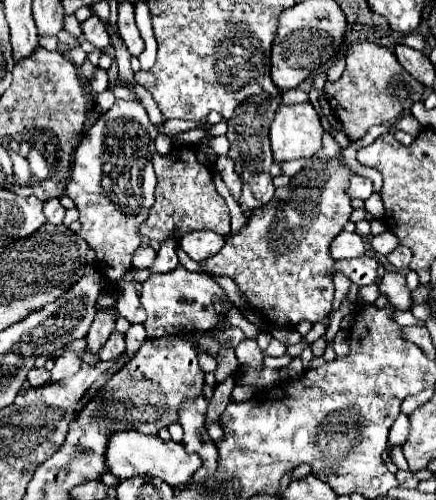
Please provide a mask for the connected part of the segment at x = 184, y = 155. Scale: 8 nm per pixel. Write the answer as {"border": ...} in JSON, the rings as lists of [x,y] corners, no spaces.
{"border":[[[174,146],[168,156],[154,156],[154,172],[158,178],[156,202],[150,208],[148,220],[140,226],[140,234],[150,240],[166,240],[176,234],[178,238],[192,230],[214,230],[224,236],[230,232],[230,212],[222,196],[218,196],[212,172],[196,160],[196,150],[188,146]]]}

